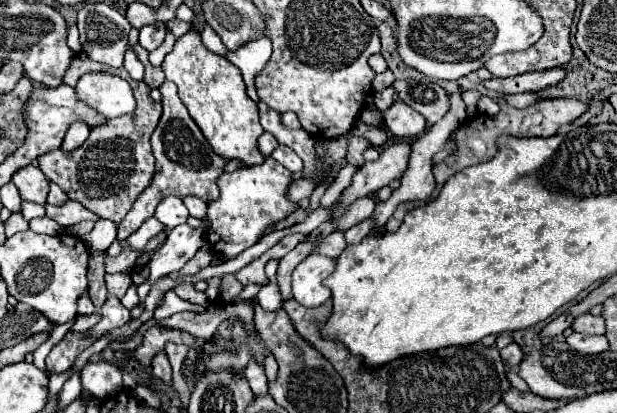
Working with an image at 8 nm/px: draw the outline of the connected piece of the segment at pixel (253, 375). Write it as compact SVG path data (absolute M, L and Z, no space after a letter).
M252 359L252 363L246 365L244 375L248 377L248 383L250 383L254 393L260 393L260 395L268 393L268 379L264 375L264 367L256 359Z

